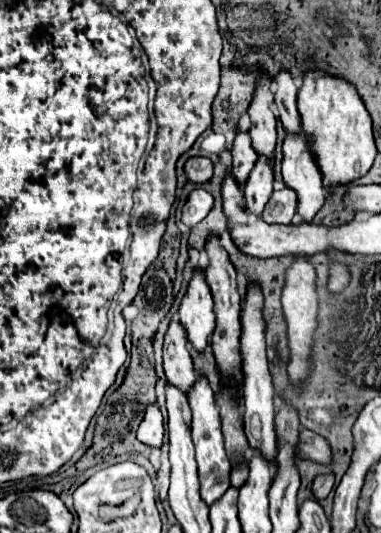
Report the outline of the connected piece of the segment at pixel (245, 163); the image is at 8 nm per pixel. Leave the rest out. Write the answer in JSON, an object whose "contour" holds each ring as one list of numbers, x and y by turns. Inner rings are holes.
{"contour":[[238,130,236,138,234,138,234,146,232,146,232,174,234,178,244,184,258,154,254,154,254,148,250,146,250,134,246,130]]}

